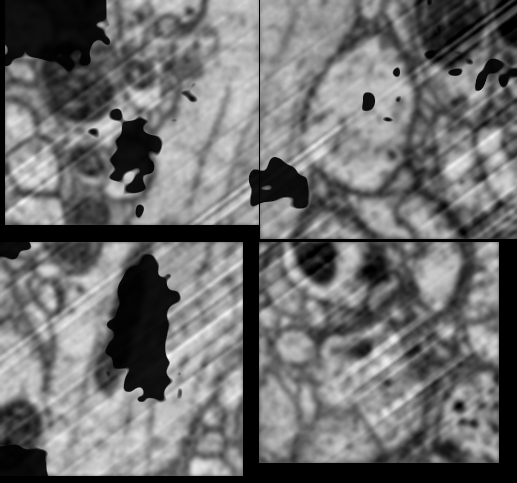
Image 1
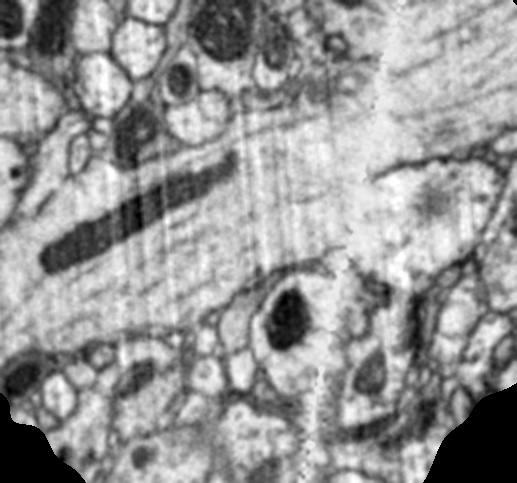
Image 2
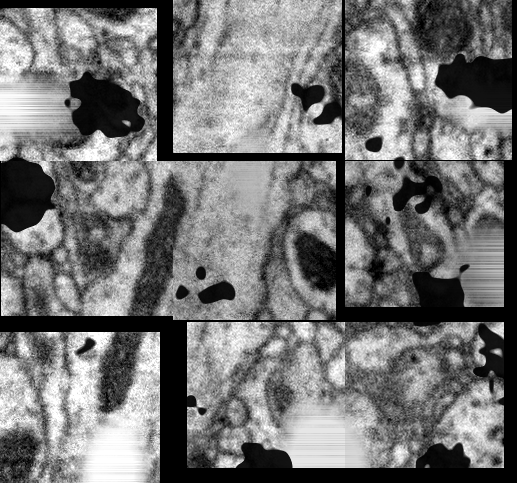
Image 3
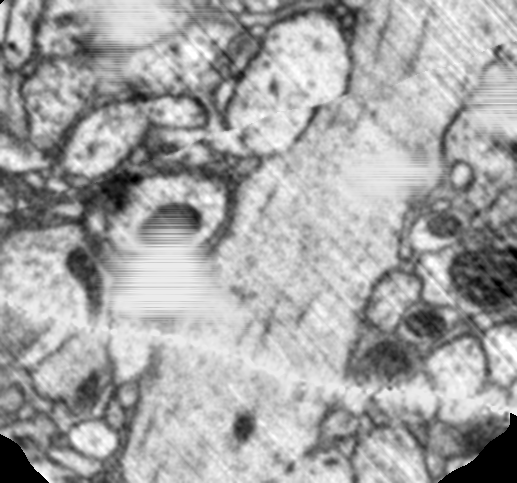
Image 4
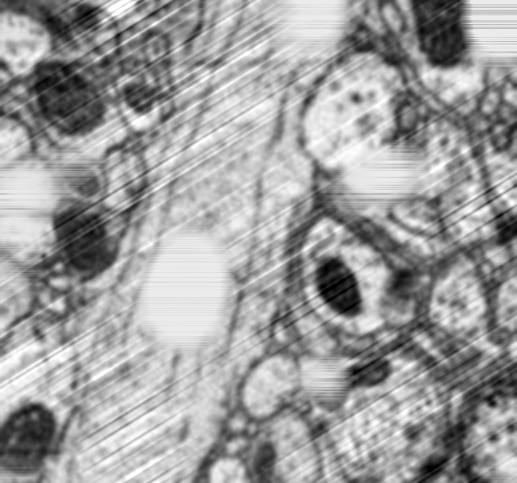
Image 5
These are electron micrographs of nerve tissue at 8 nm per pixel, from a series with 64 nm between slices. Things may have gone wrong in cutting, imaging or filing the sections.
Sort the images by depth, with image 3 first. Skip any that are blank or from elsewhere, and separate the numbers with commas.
3, 2, 1, 4, 5

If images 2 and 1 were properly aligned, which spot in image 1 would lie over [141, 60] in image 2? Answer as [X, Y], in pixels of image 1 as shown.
[46, 173]

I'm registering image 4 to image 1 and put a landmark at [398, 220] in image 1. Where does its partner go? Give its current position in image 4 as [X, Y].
[193, 131]

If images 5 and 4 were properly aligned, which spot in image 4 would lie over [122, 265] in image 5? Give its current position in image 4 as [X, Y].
[336, 362]

